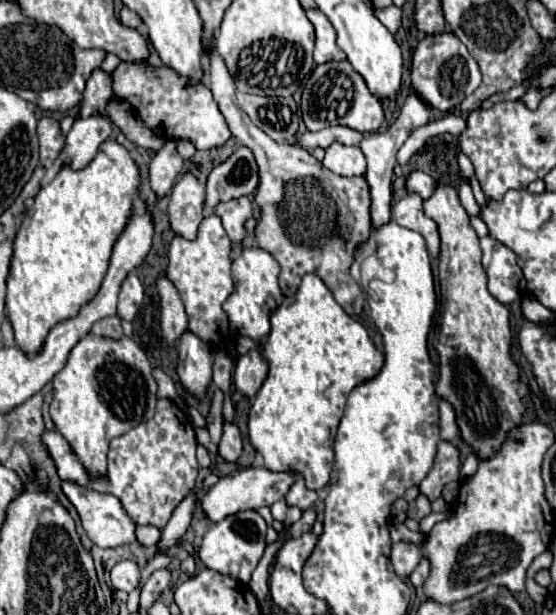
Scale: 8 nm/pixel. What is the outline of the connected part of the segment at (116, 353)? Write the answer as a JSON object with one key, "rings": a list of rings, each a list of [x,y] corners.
{"rings":[[[85,335],[67,359],[67,365],[53,379],[51,419],[55,429],[69,441],[83,467],[97,477],[107,471],[109,441],[127,433],[155,415],[157,383],[145,351],[131,339],[103,339]]]}

